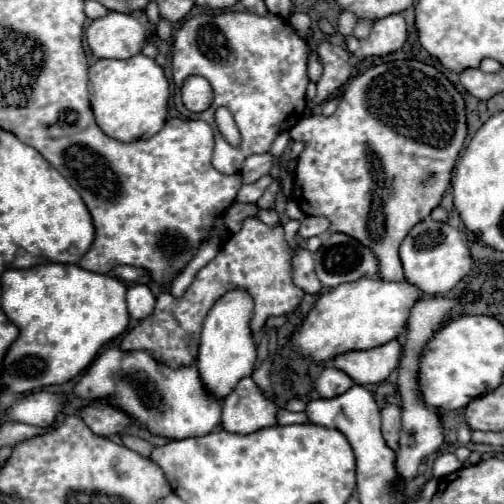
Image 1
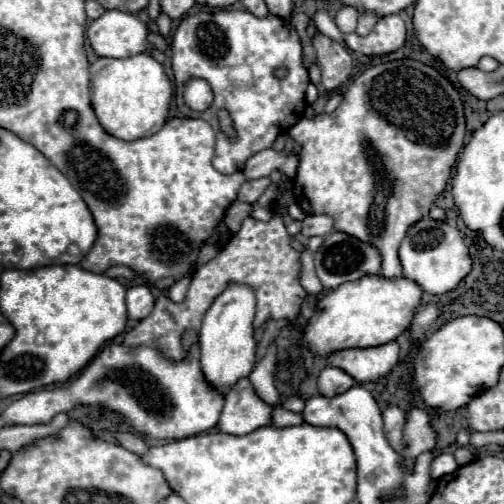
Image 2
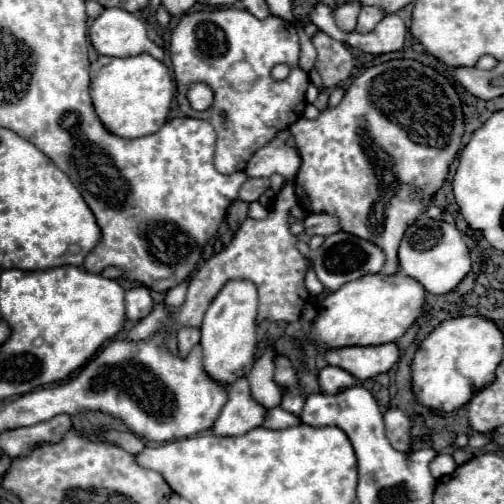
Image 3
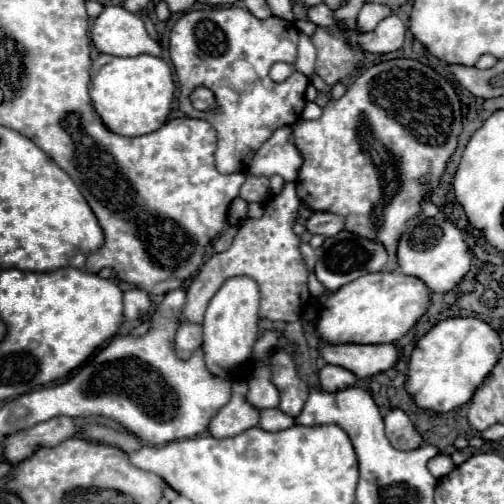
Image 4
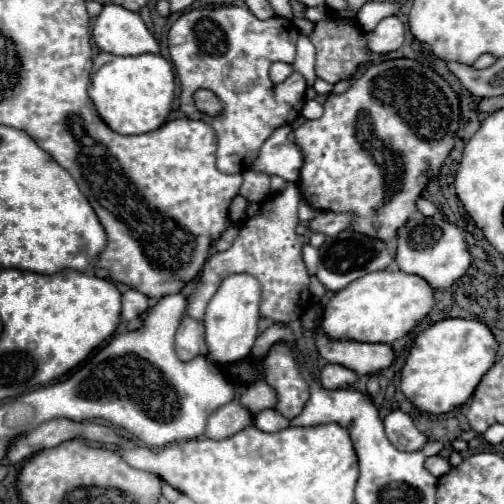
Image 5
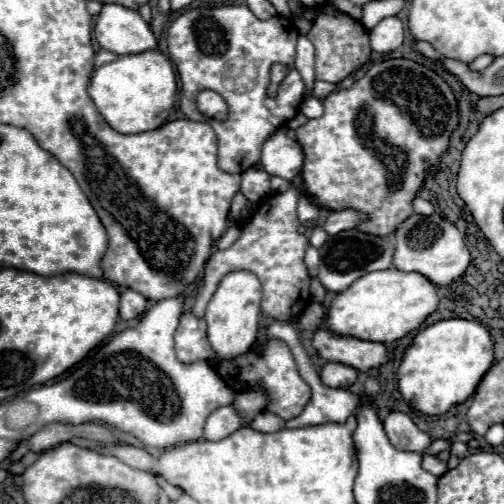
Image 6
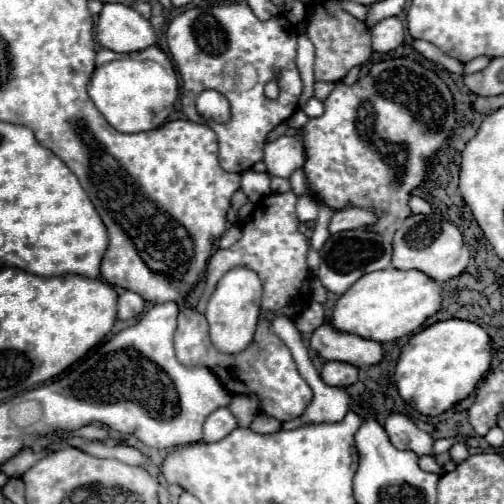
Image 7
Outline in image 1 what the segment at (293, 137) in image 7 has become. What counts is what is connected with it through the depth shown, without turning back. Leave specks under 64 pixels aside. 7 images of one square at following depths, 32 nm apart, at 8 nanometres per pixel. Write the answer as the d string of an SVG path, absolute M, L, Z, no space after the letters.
M270 154L264 156L248 156L242 164L240 176L242 176L242 184L254 184L258 178L262 178L264 174L270 172L274 158Z

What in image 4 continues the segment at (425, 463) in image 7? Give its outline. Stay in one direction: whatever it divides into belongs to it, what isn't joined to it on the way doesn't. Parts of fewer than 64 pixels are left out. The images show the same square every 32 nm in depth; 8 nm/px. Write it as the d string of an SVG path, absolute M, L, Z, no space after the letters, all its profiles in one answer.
M438 454L428 462L428 470L432 472L434 478L442 478L454 470L454 462L448 454Z

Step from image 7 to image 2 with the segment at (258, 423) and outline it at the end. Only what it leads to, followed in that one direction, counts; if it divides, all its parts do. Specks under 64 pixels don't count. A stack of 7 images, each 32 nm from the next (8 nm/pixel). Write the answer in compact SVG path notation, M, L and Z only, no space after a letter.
M280 406L274 408L274 414L272 414L272 426L284 428L284 426L296 426L296 424L304 424L304 416L302 416L302 414L288 412L288 410L280 408Z

